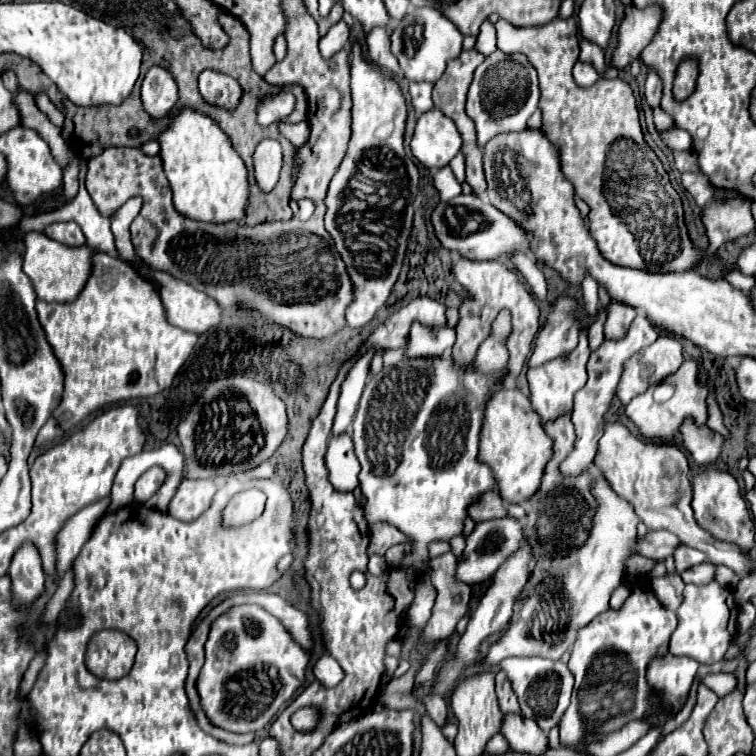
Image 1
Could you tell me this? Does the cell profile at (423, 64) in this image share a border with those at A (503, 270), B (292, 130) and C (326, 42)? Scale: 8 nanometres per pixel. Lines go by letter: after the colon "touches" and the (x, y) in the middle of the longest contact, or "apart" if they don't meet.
A: apart
B: apart
C: apart

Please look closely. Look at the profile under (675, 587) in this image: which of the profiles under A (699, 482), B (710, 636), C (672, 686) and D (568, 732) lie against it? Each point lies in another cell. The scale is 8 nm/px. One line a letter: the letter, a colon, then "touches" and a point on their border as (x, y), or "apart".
A: apart
B: touches (682, 597)
C: apart
D: touches (658, 600)

